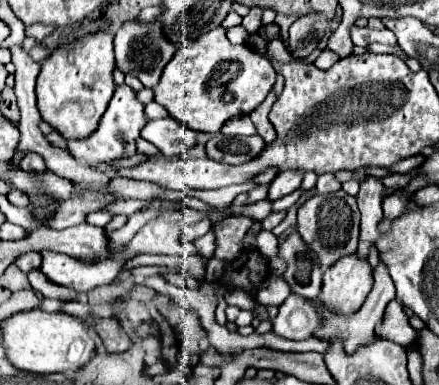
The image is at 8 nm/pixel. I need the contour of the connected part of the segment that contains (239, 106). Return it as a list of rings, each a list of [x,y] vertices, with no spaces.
[[[217,27],[203,35],[203,39],[177,49],[153,93],[155,101],[185,127],[203,133],[219,133],[227,119],[255,111],[269,95],[275,77],[275,69],[267,57],[259,55],[249,45],[229,43],[225,29]]]

